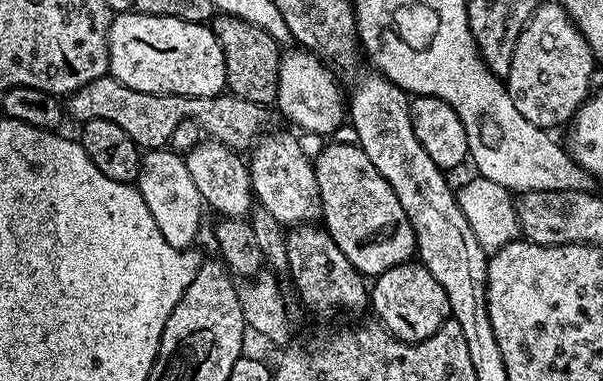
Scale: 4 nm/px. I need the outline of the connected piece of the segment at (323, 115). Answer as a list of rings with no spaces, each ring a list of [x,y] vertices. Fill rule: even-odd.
[[[293,48],[290,54],[288,51],[282,57],[279,68],[279,92],[275,106],[276,109],[281,109],[282,114],[290,118],[299,129],[306,130],[309,134],[336,135],[347,118],[347,98],[337,75],[317,55],[310,54],[304,48]]]

